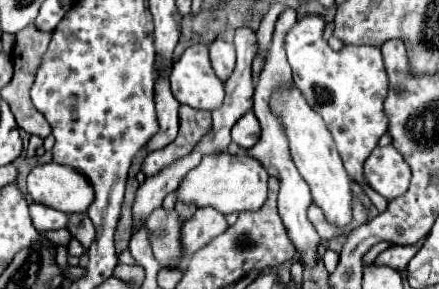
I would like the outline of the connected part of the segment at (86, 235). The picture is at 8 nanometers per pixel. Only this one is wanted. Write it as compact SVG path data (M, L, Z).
M85 213L73 215L73 217L69 219L67 229L71 231L73 237L77 237L77 239L81 241L81 245L83 245L85 249L89 249L89 245L91 245L93 239L95 239L95 227L93 227L91 219L89 219Z

